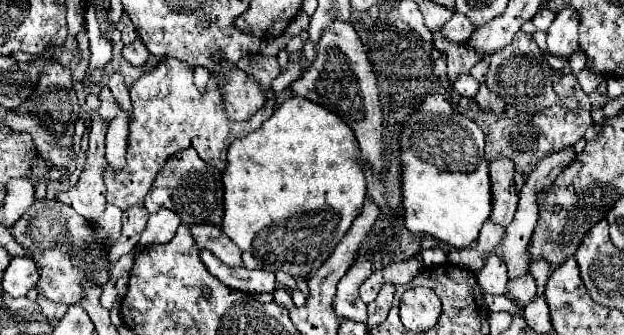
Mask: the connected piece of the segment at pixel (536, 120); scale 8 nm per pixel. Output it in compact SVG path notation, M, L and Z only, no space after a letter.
M563 75L559 79L553 81L553 89L557 93L557 97L575 97L581 103L581 109L577 113L569 113L565 109L561 109L559 105L553 105L549 109L545 109L545 113L537 113L537 115L527 115L527 113L519 113L515 117L507 117L507 115L497 115L491 113L491 109L485 109L481 105L475 103L475 99L471 97L461 97L457 101L457 109L459 113L463 113L465 117L473 119L475 123L479 123L479 127L485 133L485 159L493 161L497 157L509 157L515 163L515 187L521 189L527 175L531 173L531 169L535 169L537 161L543 159L545 155L549 155L551 151L559 151L567 145L575 145L583 133L587 131L587 127L593 125L591 121L591 103L589 97L583 93L583 89L577 83L575 75Z

